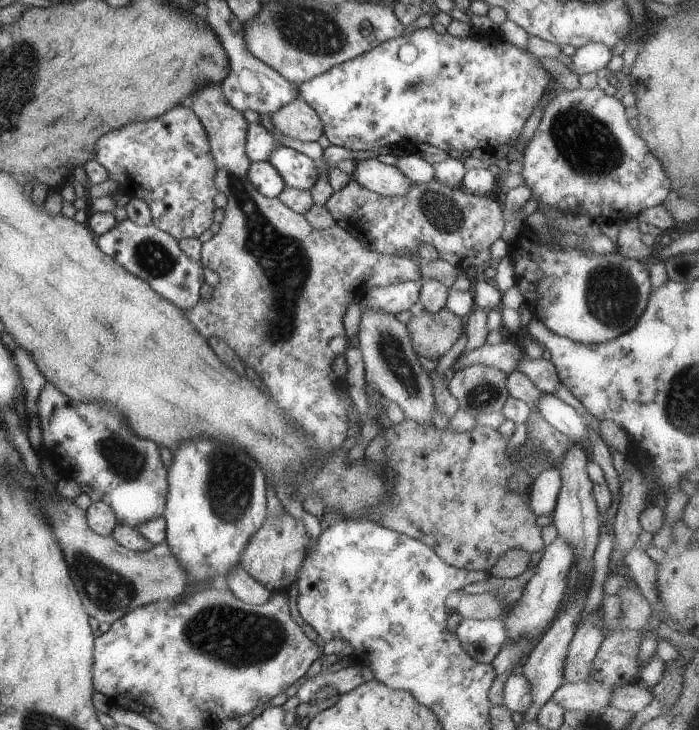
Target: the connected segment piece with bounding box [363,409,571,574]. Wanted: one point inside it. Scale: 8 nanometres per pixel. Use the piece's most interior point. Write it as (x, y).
(452, 493)

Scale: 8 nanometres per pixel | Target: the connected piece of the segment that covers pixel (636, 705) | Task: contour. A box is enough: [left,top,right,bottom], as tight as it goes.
[609,682,654,714]

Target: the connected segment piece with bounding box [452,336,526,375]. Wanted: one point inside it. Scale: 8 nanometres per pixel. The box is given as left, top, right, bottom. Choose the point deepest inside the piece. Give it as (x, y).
(506, 356)

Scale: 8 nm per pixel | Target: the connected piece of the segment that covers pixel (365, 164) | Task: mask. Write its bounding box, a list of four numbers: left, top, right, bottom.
[351,159,414,197]

